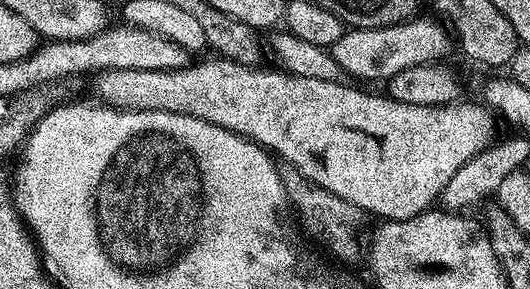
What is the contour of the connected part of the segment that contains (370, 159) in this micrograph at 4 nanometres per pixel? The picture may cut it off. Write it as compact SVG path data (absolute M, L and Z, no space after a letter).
M210 56L207 62L200 62L184 67L182 70L156 70L156 71L116 71L106 70L97 75L98 94L105 105L116 110L167 110L168 112L176 112L177 114L187 114L188 116L196 116L205 122L216 124L225 130L231 130L233 134L241 134L243 138L250 139L251 142L258 143L259 146L267 151L279 154L286 162L291 162L300 173L306 177L307 183L318 186L322 190L332 192L336 196L340 196L340 200L344 200L348 204L352 204L356 208L360 208L367 215L375 214L378 220L387 222L403 222L417 214L423 214L424 211L431 209L441 199L442 190L448 184L448 180L452 180L452 176L456 176L456 172L460 172L460 168L464 164L468 164L468 160L472 160L472 156L476 156L480 152L484 152L495 141L494 136L494 121L495 115L491 113L485 105L477 106L474 102L466 102L467 100L459 100L450 102L447 106L421 106L420 104L400 104L396 99L382 94L365 94L362 90L357 90L354 86L346 86L342 82L329 82L328 80L312 80L311 78L301 78L295 74L287 74L285 72L266 72L263 68L255 68L253 66L245 66L244 64L236 64L227 58L219 58Z

